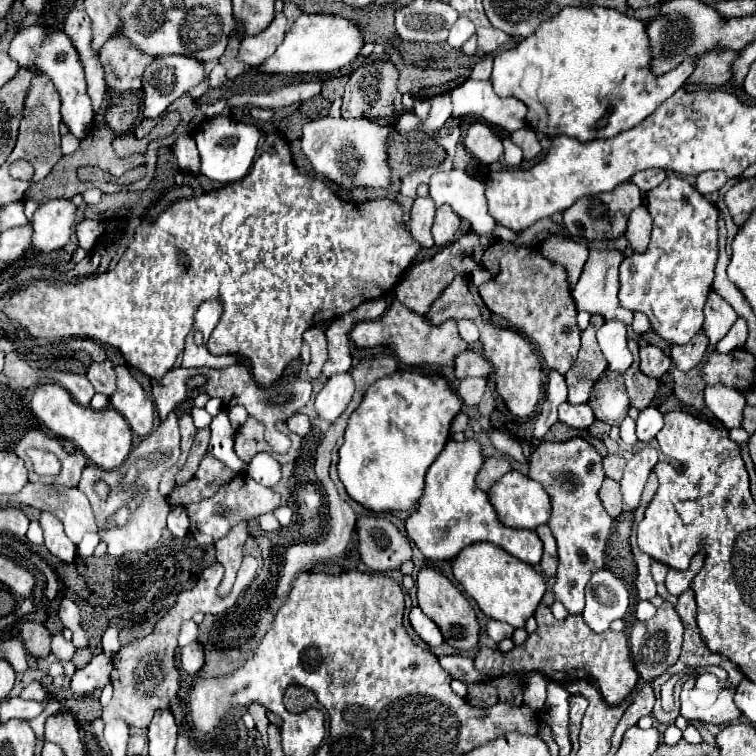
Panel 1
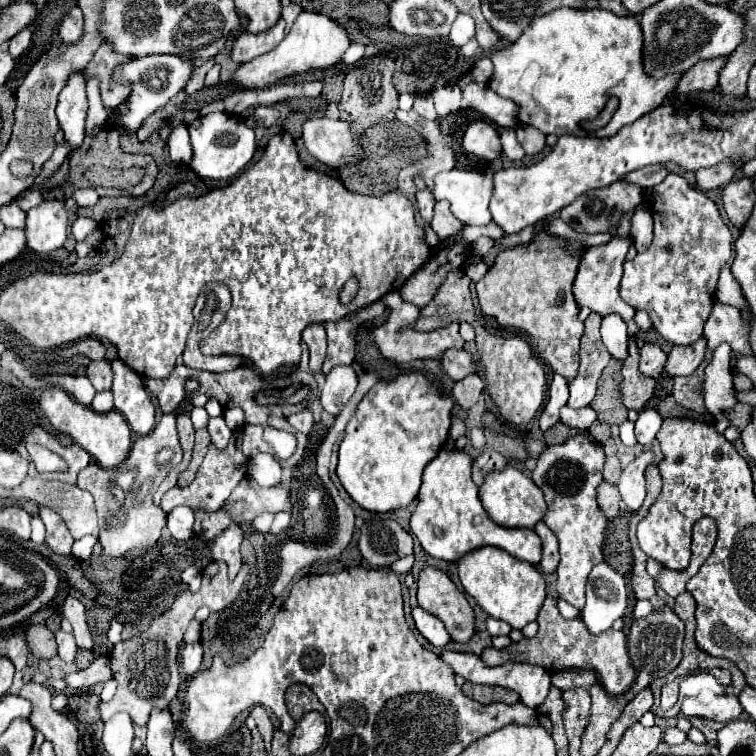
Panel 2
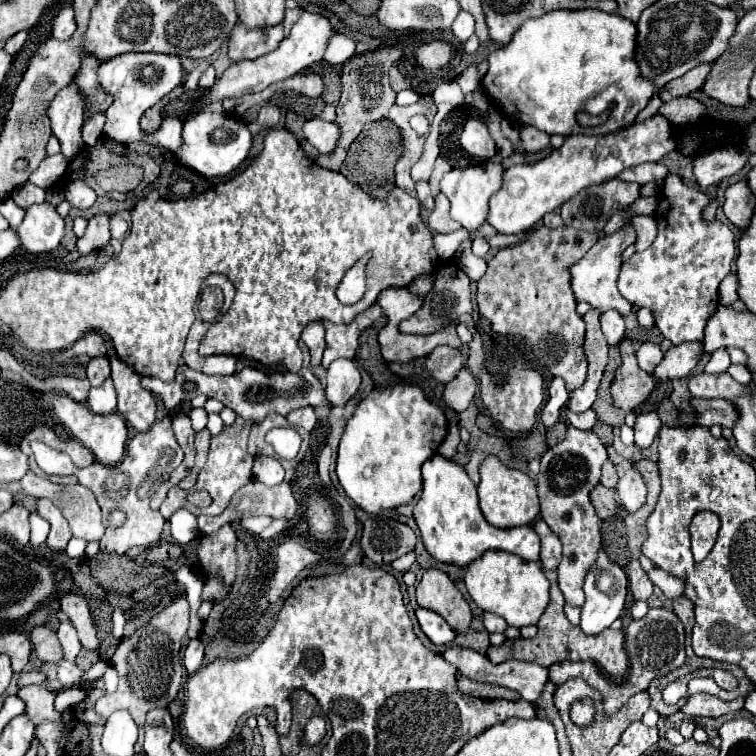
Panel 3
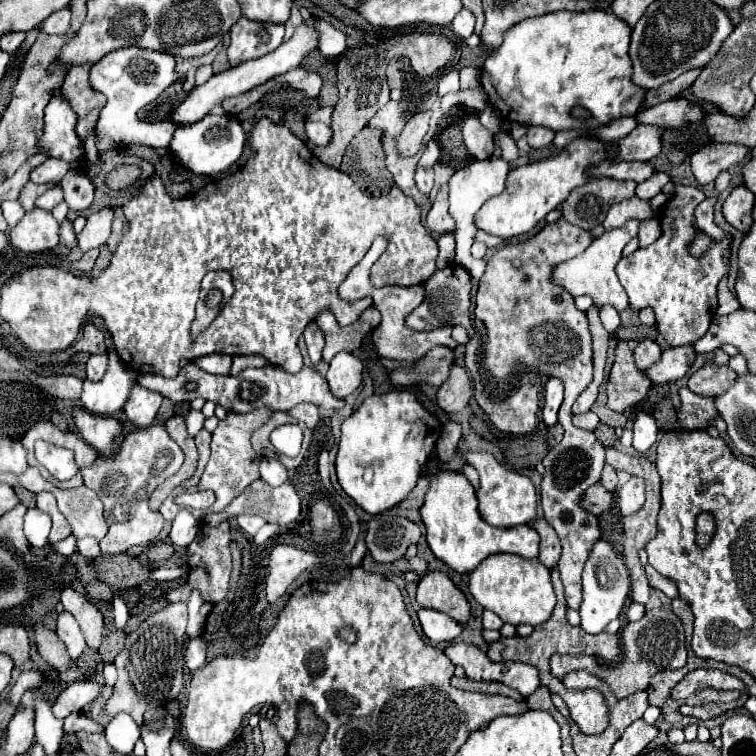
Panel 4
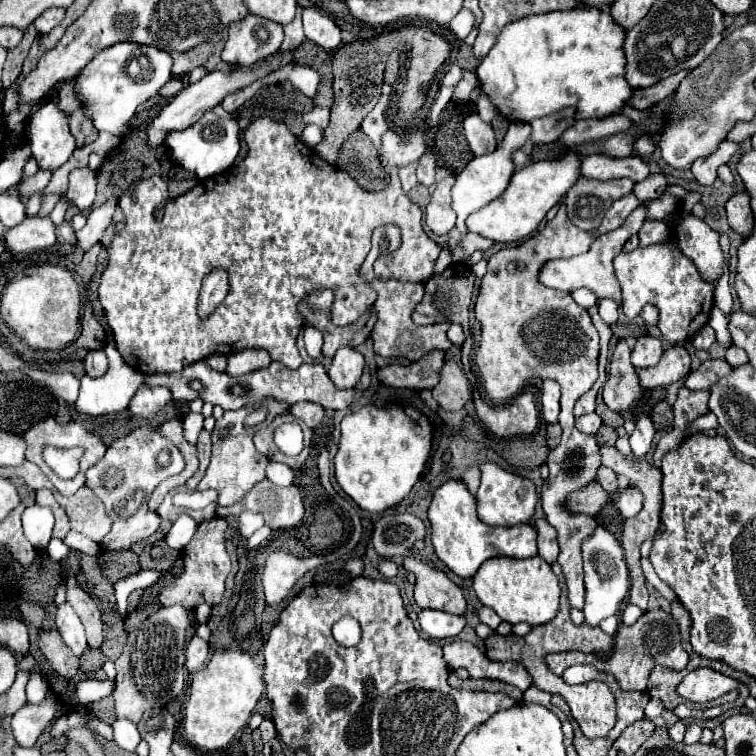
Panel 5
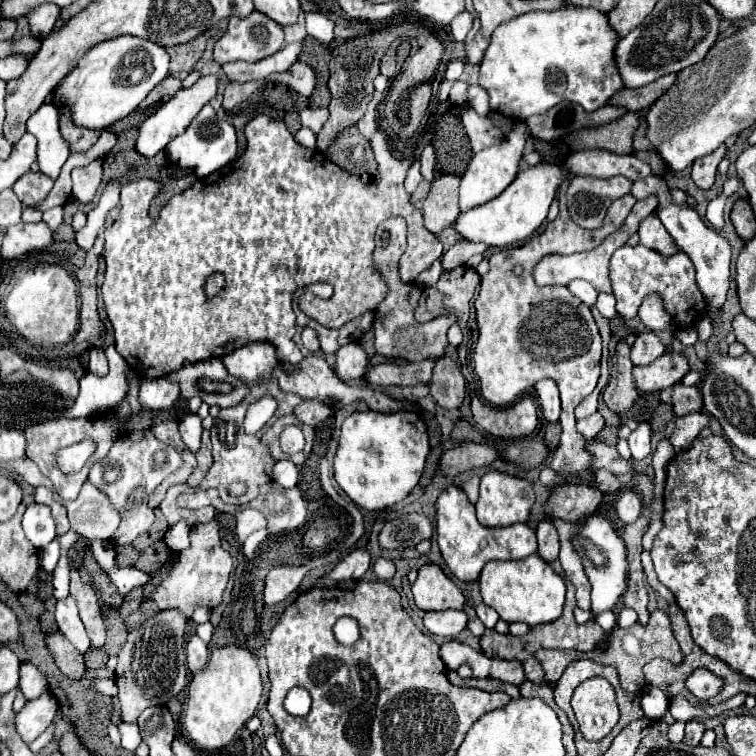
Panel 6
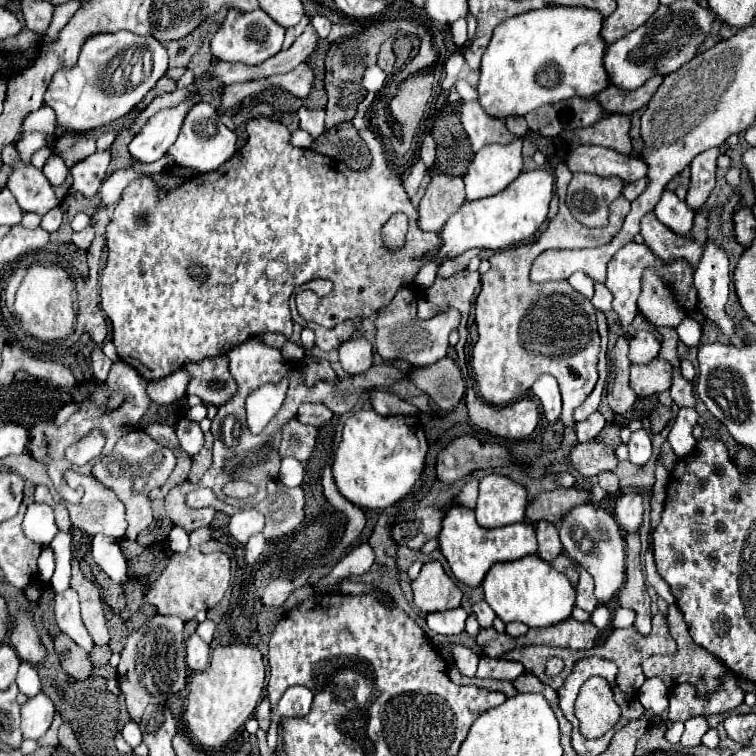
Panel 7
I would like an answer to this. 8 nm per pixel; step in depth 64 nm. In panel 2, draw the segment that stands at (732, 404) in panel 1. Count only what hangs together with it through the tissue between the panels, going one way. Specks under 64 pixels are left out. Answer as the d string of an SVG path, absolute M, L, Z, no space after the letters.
M720 344L720 348L714 350L712 362L704 370L704 404L706 408L716 416L716 432L724 432L728 428L728 420L724 416L724 408L730 408L736 404L734 398L734 386L732 386L732 370L730 370L730 352L732 348L728 344Z

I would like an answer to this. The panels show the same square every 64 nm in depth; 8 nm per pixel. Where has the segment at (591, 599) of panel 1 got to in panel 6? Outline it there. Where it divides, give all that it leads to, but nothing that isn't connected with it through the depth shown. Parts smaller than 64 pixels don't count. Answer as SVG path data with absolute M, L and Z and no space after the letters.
M590 514L582 522L578 534L572 536L572 544L576 544L576 552L584 564L586 576L592 584L592 614L600 614L604 610L612 610L614 604L626 590L626 574L628 574L628 560L626 560L626 546L608 518L600 514Z

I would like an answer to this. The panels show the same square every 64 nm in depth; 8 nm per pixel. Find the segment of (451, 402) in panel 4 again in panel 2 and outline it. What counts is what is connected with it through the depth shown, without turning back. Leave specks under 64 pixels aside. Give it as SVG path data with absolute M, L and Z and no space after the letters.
M468 374L462 380L454 382L454 386L450 390L450 396L454 398L454 402L460 408L468 410L470 406L474 406L478 402L482 390L484 390L484 380L478 374Z

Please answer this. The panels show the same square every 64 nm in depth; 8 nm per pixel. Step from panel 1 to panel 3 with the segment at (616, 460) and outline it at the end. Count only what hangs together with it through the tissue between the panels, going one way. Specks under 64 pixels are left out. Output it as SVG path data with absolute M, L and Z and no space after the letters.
M606 460L604 466L602 466L602 480L600 482L608 488L614 488L618 484L618 474L616 474L616 468L610 460Z

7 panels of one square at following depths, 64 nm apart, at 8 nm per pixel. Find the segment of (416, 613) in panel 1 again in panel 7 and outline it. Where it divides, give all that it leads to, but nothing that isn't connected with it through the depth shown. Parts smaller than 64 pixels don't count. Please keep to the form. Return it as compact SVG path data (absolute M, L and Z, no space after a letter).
M454 608L454 610L444 610L444 612L432 612L426 616L428 628L434 634L442 634L442 636L456 636L460 632L464 632L464 622L466 622L468 614L466 610Z

